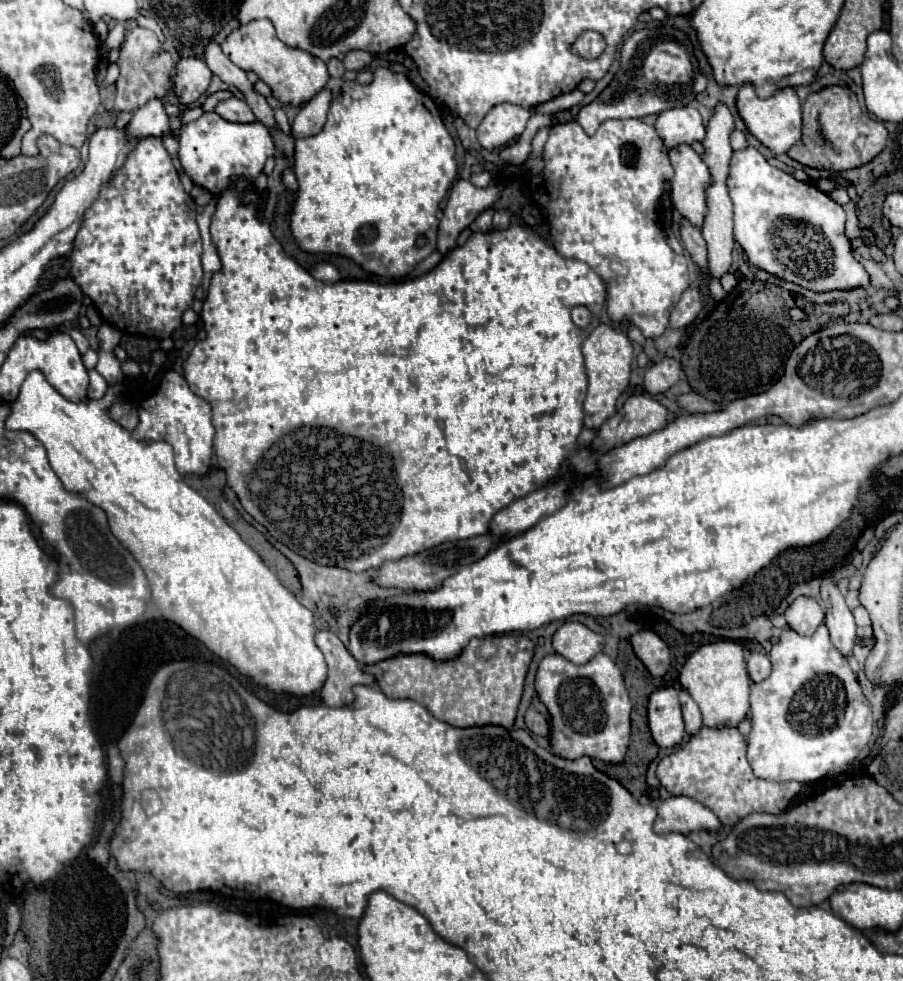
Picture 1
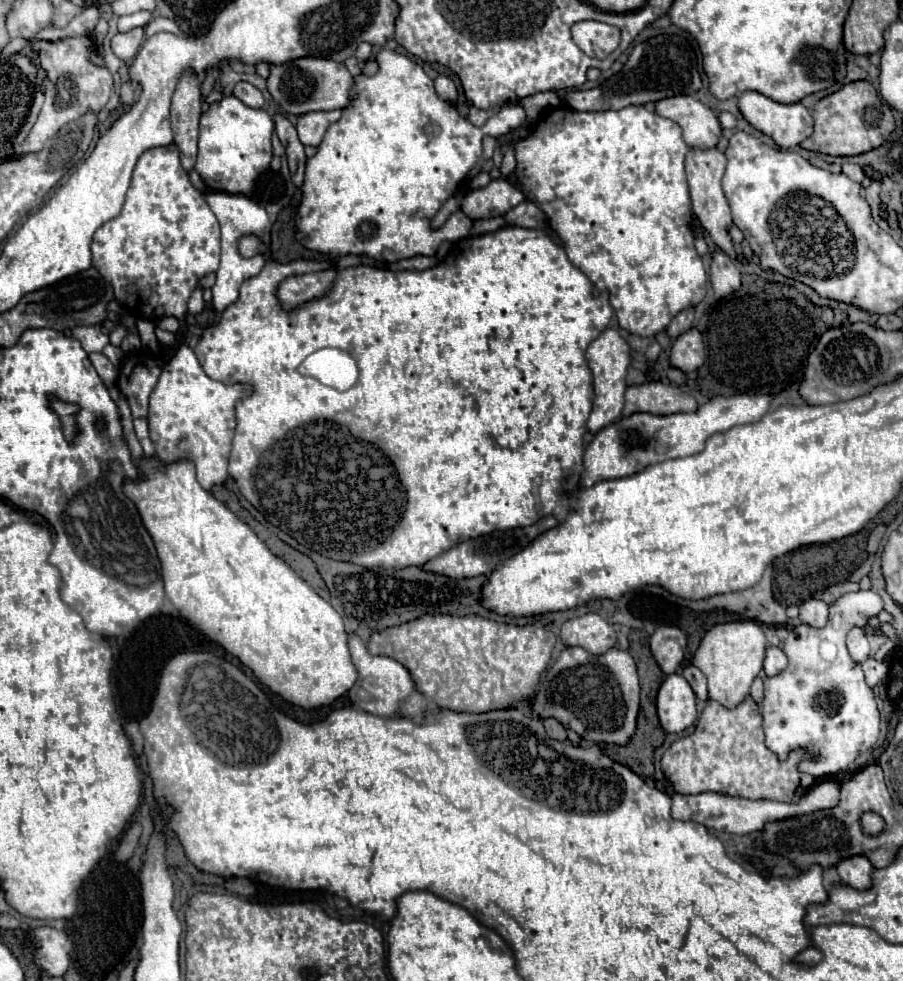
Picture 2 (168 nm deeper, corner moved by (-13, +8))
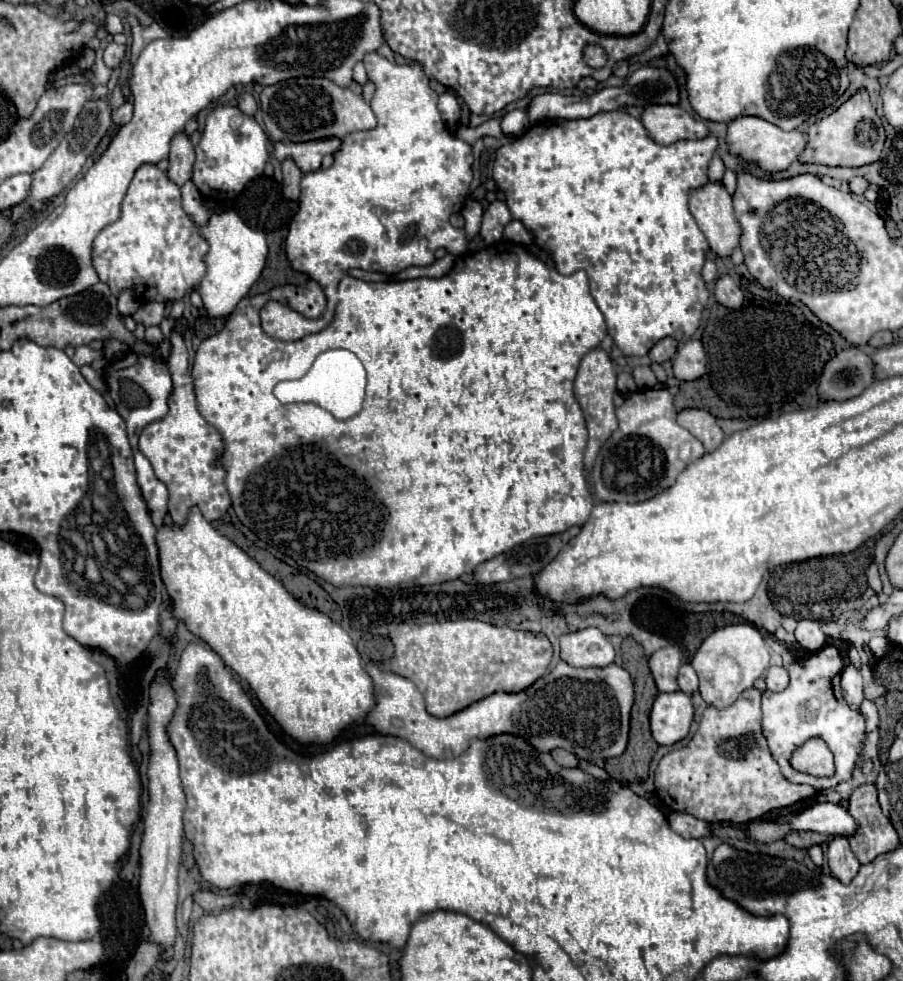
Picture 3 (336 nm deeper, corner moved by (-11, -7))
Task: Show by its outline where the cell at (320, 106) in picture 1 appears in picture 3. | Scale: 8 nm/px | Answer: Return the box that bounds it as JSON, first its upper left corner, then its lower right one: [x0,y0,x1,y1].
[272,139,340,173]

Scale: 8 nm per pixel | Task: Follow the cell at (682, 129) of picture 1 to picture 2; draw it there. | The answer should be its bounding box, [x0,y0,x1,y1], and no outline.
[656,96,720,148]

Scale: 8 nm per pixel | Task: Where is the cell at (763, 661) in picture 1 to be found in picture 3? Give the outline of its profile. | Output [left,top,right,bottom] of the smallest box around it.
[766,667,788,691]

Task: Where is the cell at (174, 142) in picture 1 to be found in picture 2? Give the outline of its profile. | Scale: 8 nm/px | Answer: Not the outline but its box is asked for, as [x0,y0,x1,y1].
[172,72,200,172]

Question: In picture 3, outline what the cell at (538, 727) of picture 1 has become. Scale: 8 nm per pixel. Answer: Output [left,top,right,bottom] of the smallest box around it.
[550,749,578,767]

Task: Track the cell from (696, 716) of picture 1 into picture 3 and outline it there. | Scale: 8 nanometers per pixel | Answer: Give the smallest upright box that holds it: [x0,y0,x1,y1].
[678,663,698,695]

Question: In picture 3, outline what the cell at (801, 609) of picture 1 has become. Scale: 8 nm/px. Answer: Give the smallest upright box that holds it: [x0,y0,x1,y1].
[794,619,828,651]

